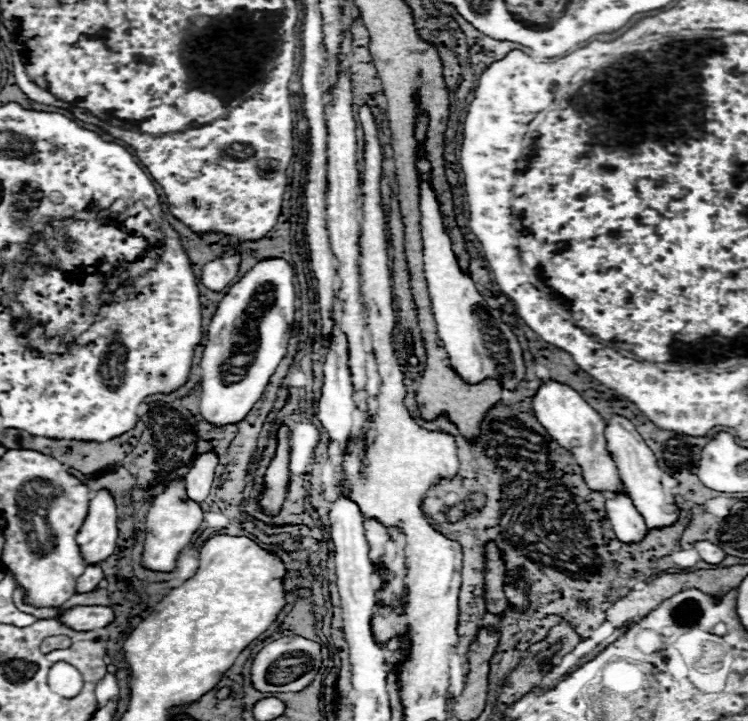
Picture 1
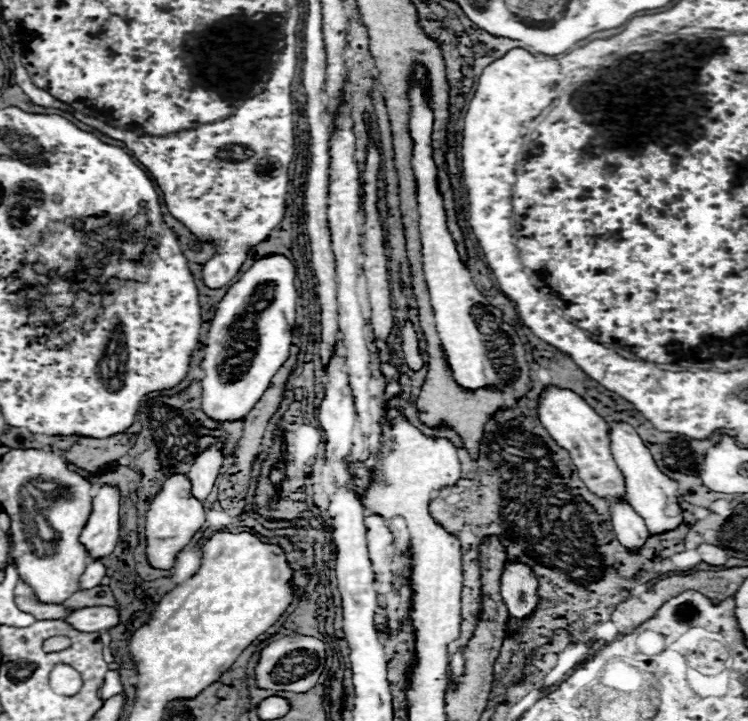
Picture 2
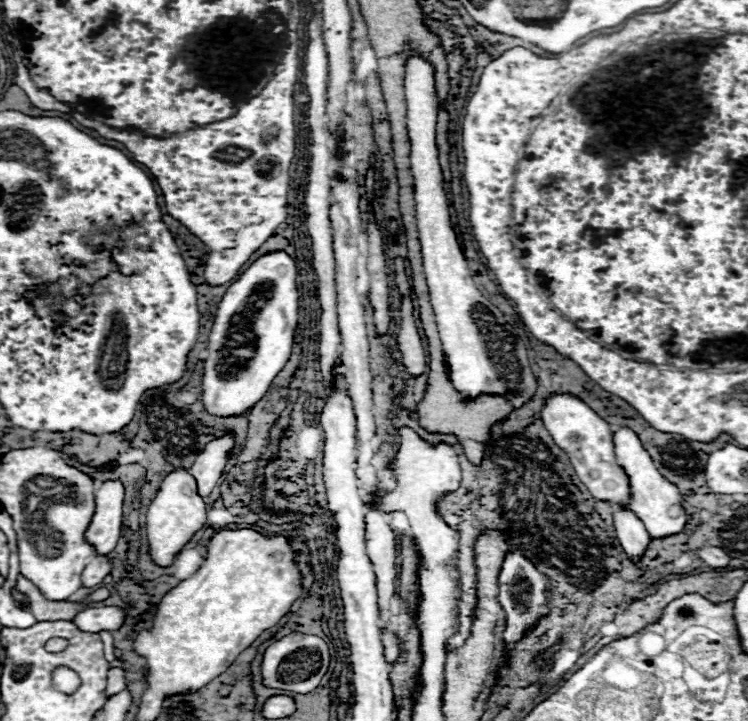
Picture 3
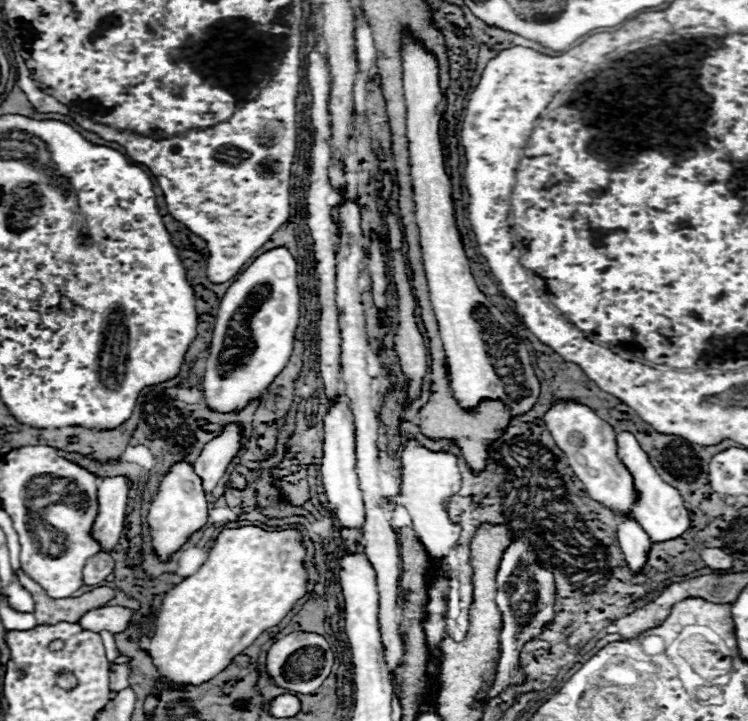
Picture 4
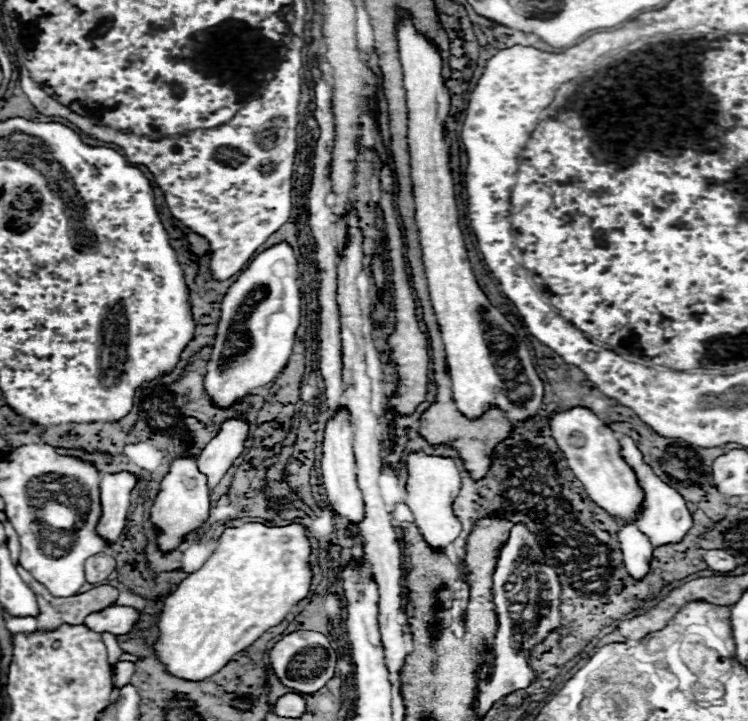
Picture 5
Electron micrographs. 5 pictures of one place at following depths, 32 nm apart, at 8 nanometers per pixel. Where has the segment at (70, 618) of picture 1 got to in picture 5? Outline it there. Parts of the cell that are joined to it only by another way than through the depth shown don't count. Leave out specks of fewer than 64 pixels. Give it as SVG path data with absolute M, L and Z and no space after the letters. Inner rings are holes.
M112 606L104 608L102 612L92 612L92 616L86 616L84 626L94 628L94 632L110 632L118 636L130 632L136 620L138 620L138 610L126 606Z

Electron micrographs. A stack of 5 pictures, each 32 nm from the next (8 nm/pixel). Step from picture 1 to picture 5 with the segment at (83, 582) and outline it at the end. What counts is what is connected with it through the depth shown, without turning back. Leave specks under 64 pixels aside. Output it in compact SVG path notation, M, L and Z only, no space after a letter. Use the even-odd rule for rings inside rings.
M98 554L98 556L90 556L86 560L86 582L90 584L98 584L102 580L106 580L110 576L110 572L114 572L116 568L116 560L108 554Z

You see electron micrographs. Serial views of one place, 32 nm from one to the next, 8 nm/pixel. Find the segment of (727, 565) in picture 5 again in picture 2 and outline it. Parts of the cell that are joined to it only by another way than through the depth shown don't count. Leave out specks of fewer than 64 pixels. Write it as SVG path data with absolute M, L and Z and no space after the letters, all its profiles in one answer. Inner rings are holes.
M700 544L696 550L698 550L700 558L710 566L722 566L728 560L728 554L722 548L712 546L712 544Z

